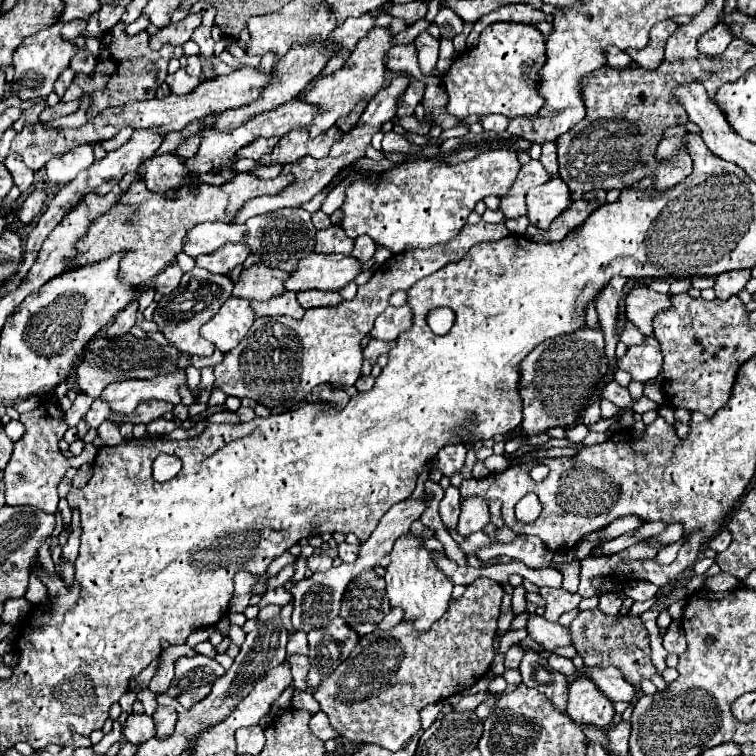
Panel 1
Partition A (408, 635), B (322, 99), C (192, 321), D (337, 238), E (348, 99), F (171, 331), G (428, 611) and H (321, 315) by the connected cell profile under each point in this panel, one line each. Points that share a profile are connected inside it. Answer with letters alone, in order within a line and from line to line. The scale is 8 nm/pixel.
A
B E
C F
D
G
H

